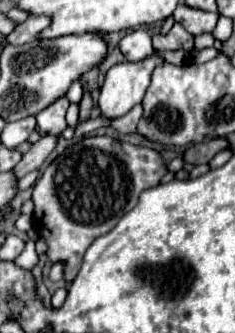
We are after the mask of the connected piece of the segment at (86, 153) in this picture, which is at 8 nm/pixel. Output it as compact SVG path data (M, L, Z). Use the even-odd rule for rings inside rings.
M87 136L47 166L33 186L33 222L47 242L49 260L63 264L65 282L75 280L89 244L111 232L119 218L135 208L139 194L157 186L165 172L165 164L155 150L109 136Z

